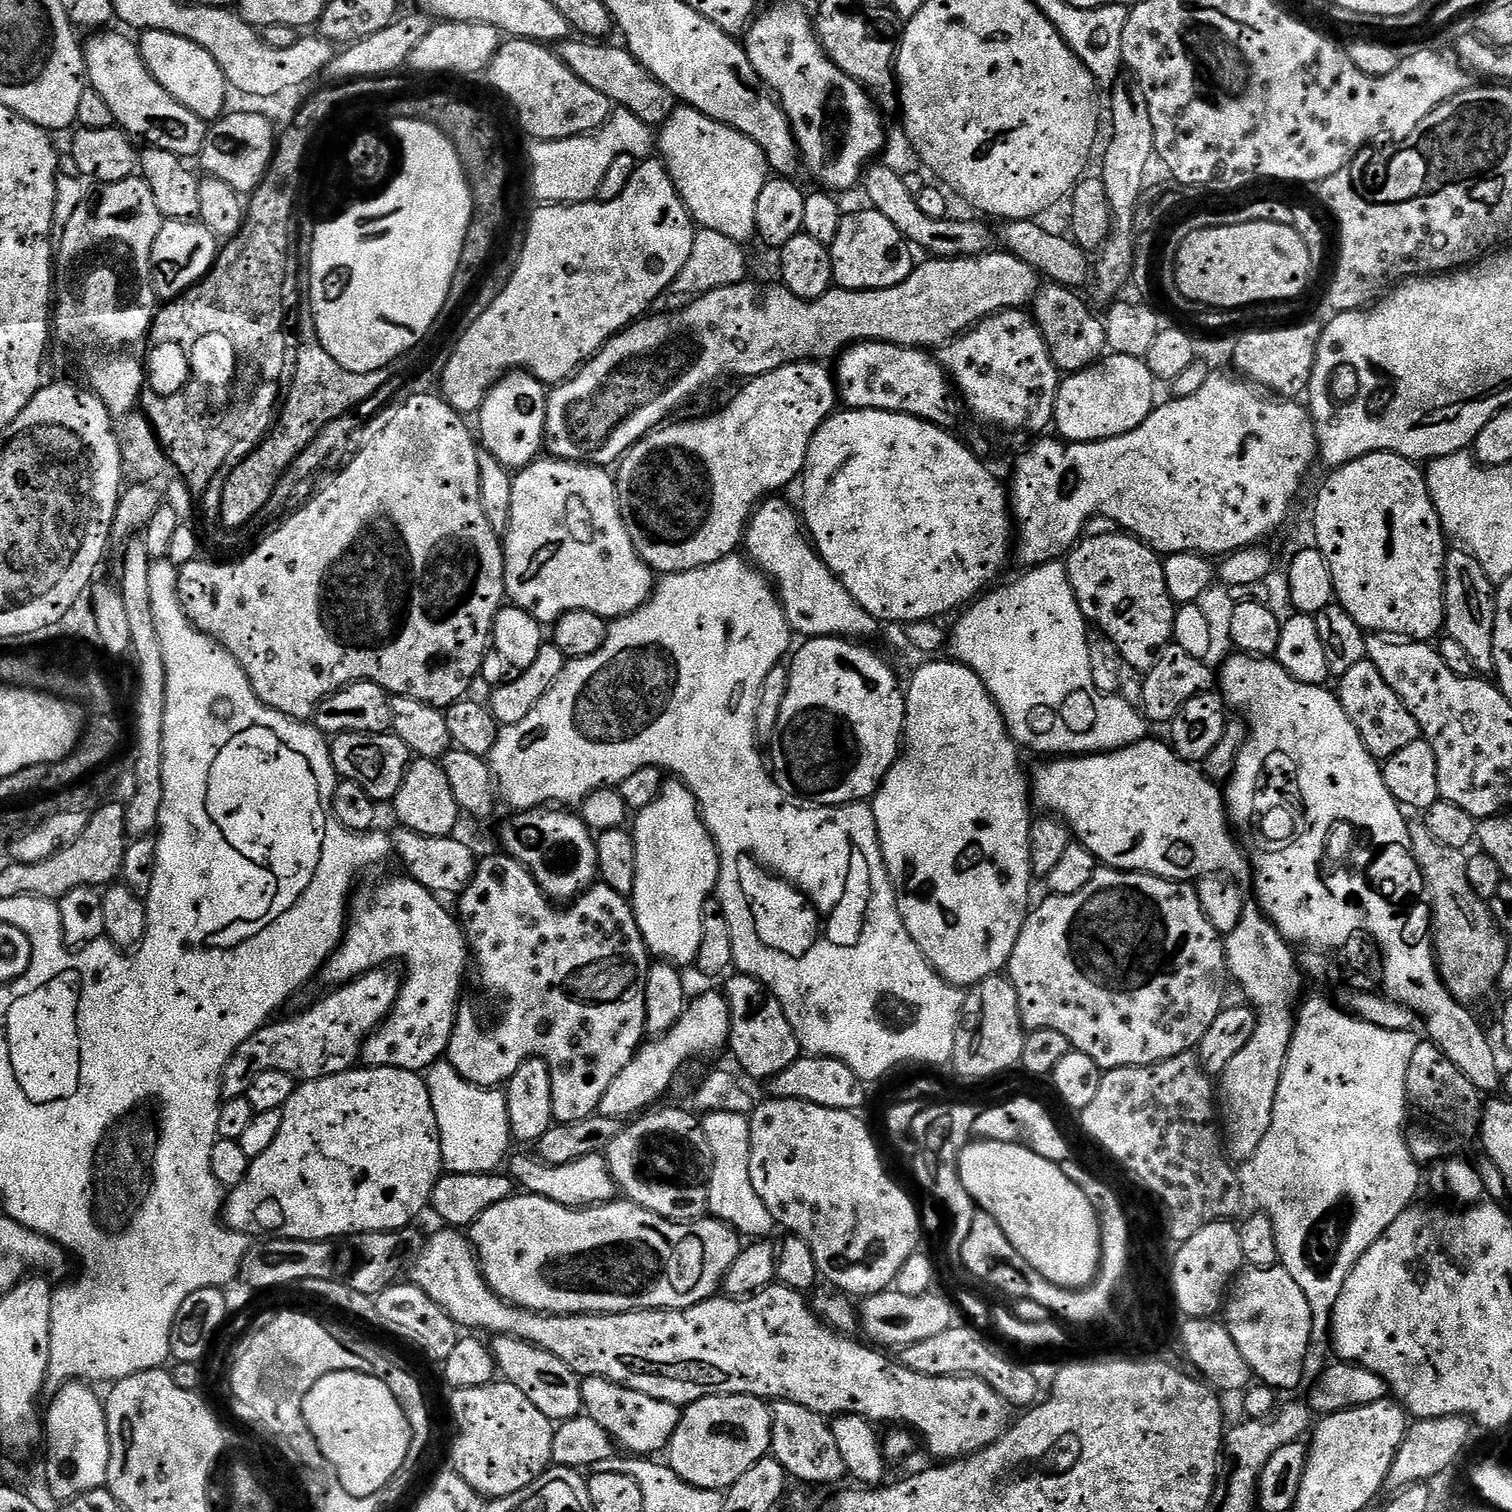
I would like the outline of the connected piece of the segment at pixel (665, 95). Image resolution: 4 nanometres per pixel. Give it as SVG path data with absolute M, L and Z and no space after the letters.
M569 38L559 45L558 55L560 57L560 60L566 62L566 64L570 66L572 72L578 78L582 78L582 82L586 82L588 86L594 86L594 90L598 90L598 94L606 94L606 98L610 98L613 105L625 108L626 110L630 110L634 114L638 114L638 118L642 118L642 122L646 122L647 124L651 124L653 126L664 125L664 123L666 123L670 118L670 114L672 113L672 111L675 110L676 107L678 107L678 101L676 97L673 96L670 90L666 90L666 86L662 86L662 82L658 82L658 78L654 78L654 74L650 74L650 70L646 70L646 66L642 66L635 60L635 58L632 57L632 54L628 51L627 47L619 46L620 48L615 48L614 45L608 43L612 42L597 42L595 40L590 40L587 38Z

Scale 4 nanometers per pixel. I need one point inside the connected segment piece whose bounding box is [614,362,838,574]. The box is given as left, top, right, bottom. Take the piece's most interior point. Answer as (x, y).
(687, 492)

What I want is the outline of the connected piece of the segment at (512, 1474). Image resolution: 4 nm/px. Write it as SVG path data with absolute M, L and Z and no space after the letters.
M507 1382L457 1388L451 1393L456 1415L456 1437L452 1440L451 1467L482 1498L500 1500L526 1490L552 1464L554 1424L518 1390Z

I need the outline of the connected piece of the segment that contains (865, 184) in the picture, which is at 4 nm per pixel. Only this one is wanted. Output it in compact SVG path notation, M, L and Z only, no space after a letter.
M876 162L865 171L862 177L862 189L868 195L868 200L875 211L886 214L894 226L903 234L909 245L917 249L925 248L928 254L936 258L959 258L971 256L973 258L989 251L992 236L988 233L988 228L984 224L979 224L976 220L955 220L949 218L939 220L930 218L922 210L918 210L918 202L910 191L906 190L902 175L895 172L888 164Z

